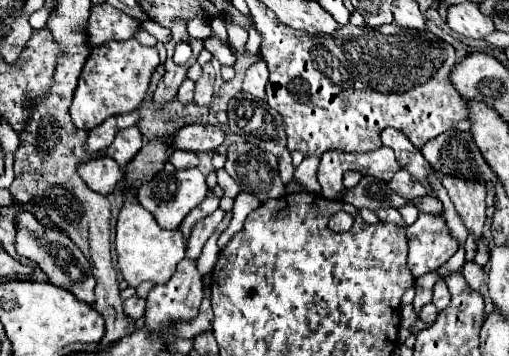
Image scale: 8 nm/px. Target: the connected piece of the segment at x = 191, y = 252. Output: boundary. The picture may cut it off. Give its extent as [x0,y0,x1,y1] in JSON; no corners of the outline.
[186,208,226,260]

